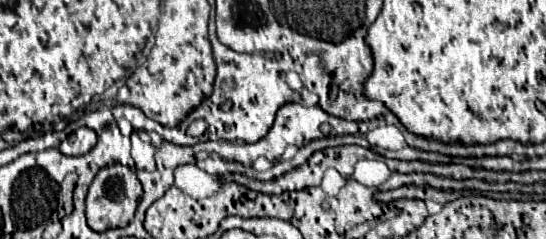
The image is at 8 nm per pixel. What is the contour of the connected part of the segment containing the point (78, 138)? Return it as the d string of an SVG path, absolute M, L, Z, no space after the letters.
M79 127L79 129L77 129L75 133L71 133L65 141L61 141L59 151L61 151L63 155L73 155L73 157L77 157L77 155L89 153L95 143L97 143L95 131L89 129L89 127Z

